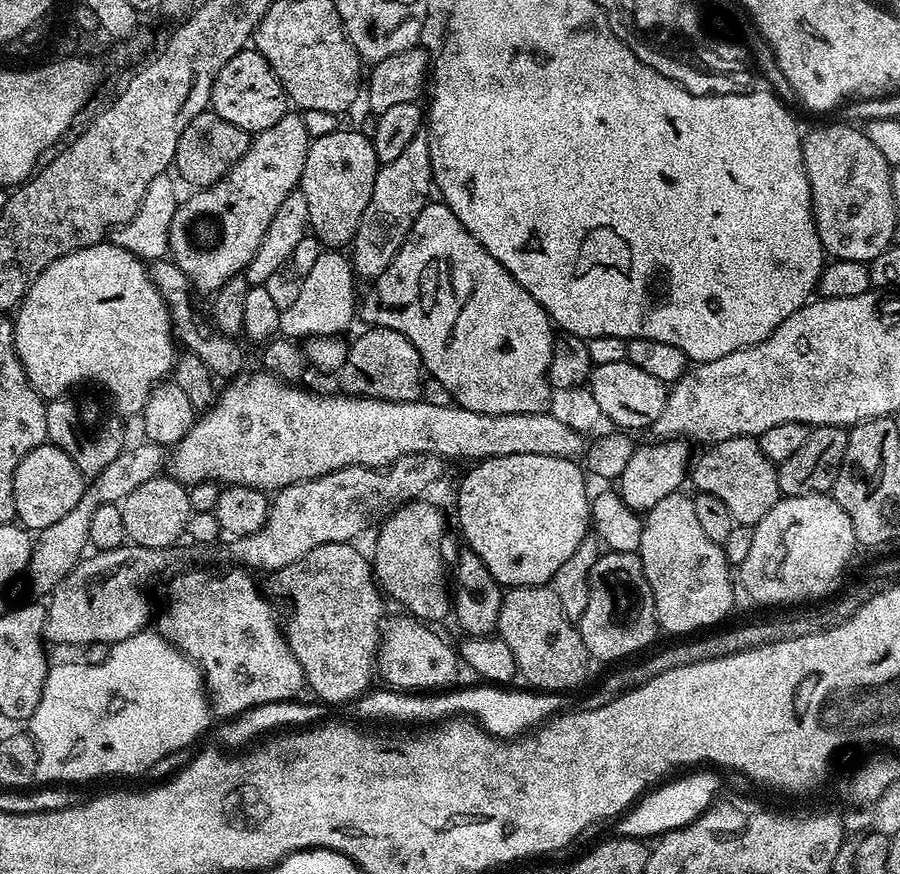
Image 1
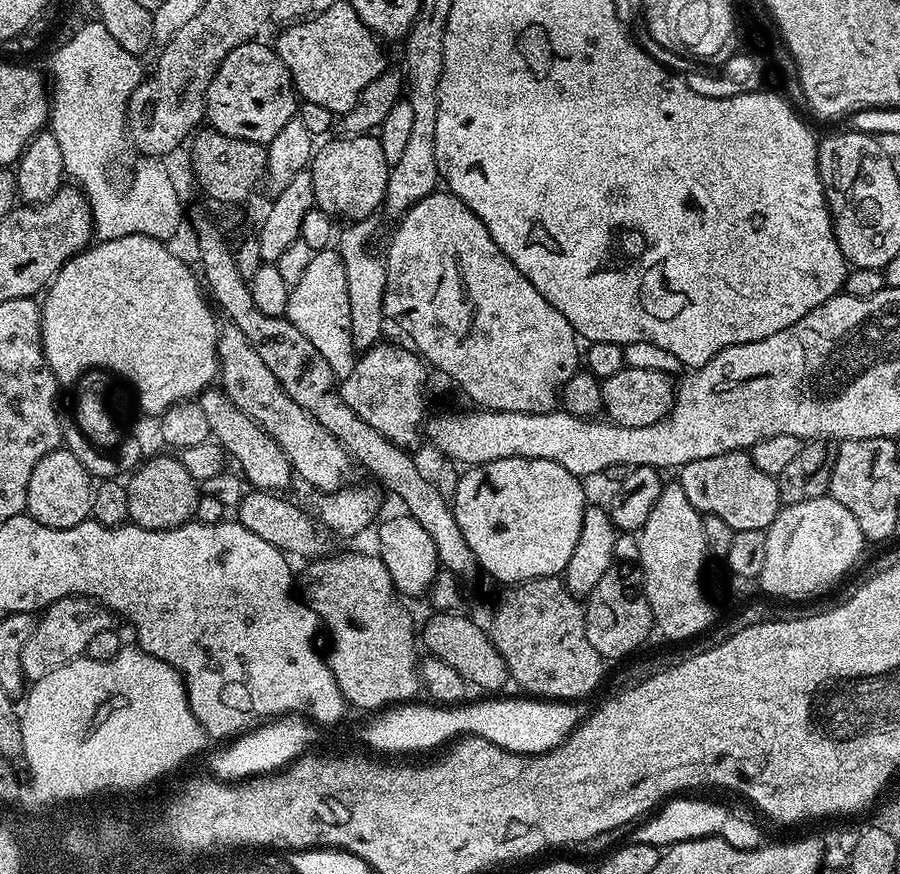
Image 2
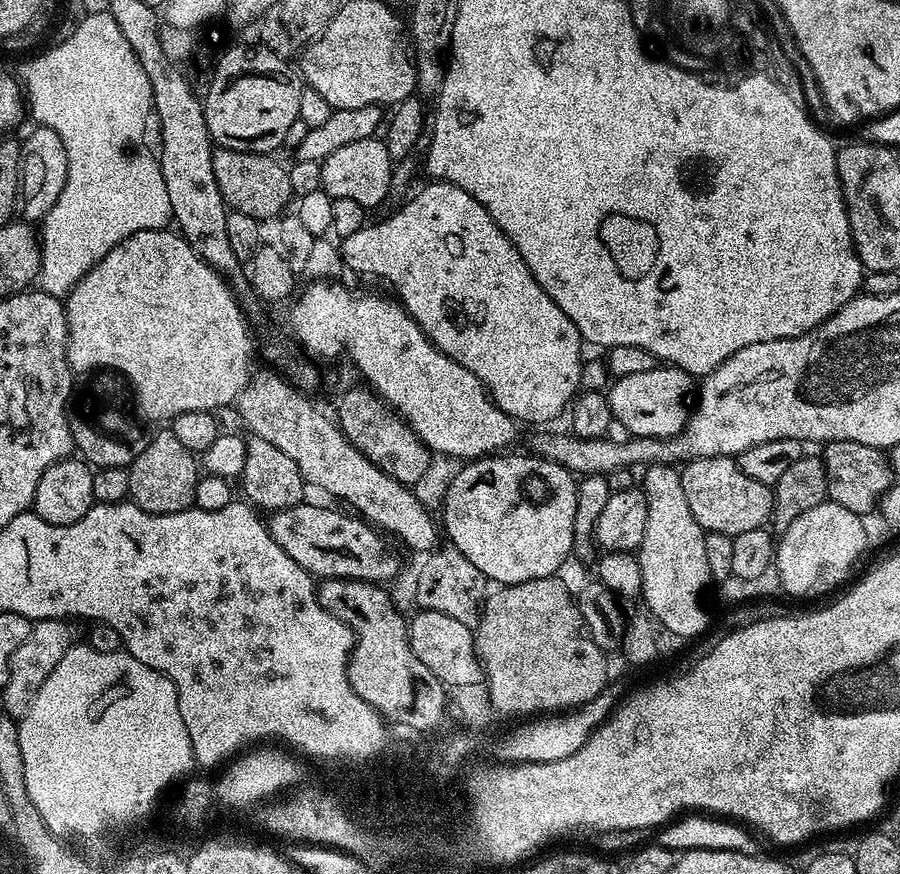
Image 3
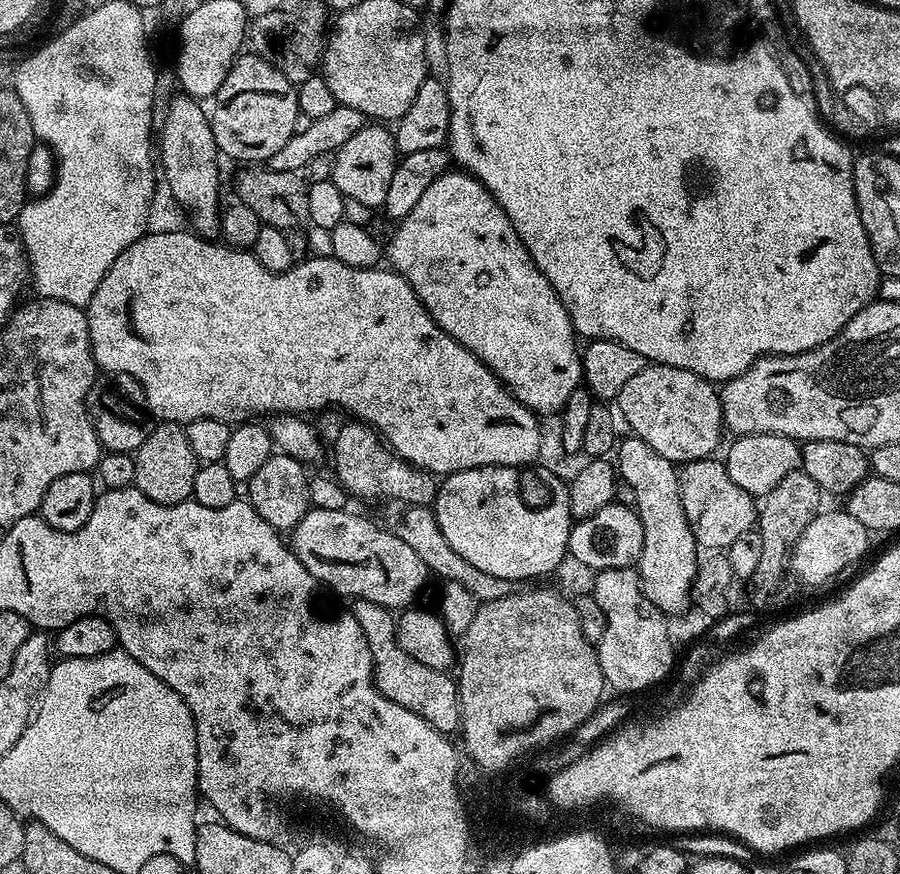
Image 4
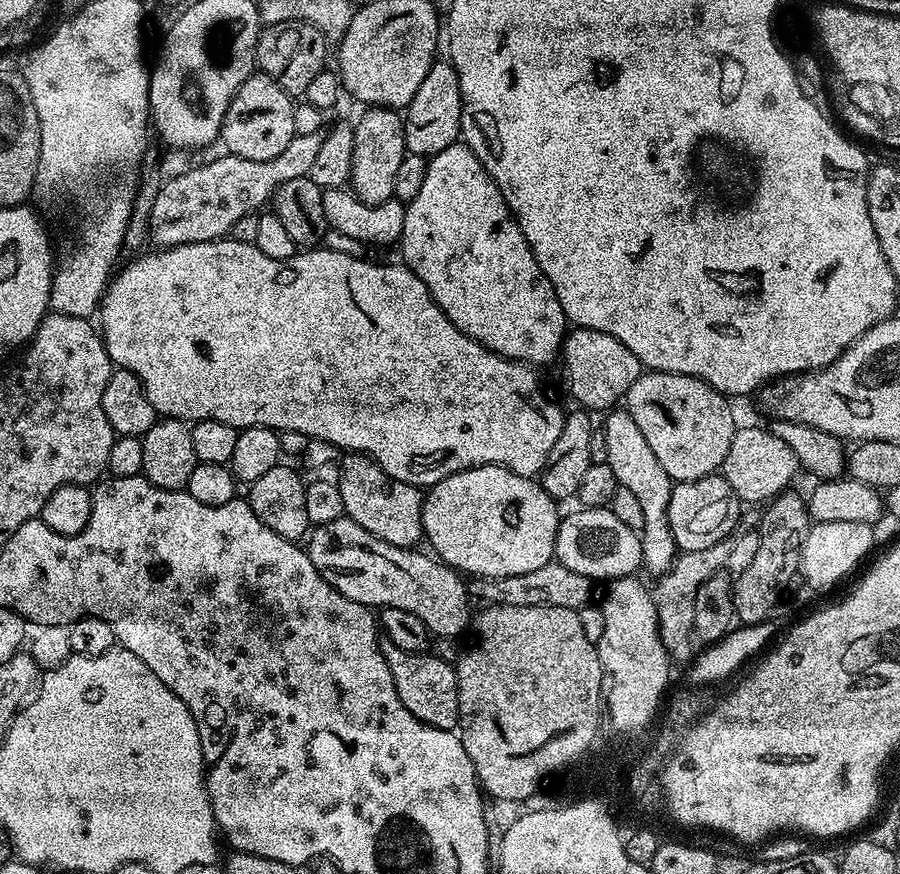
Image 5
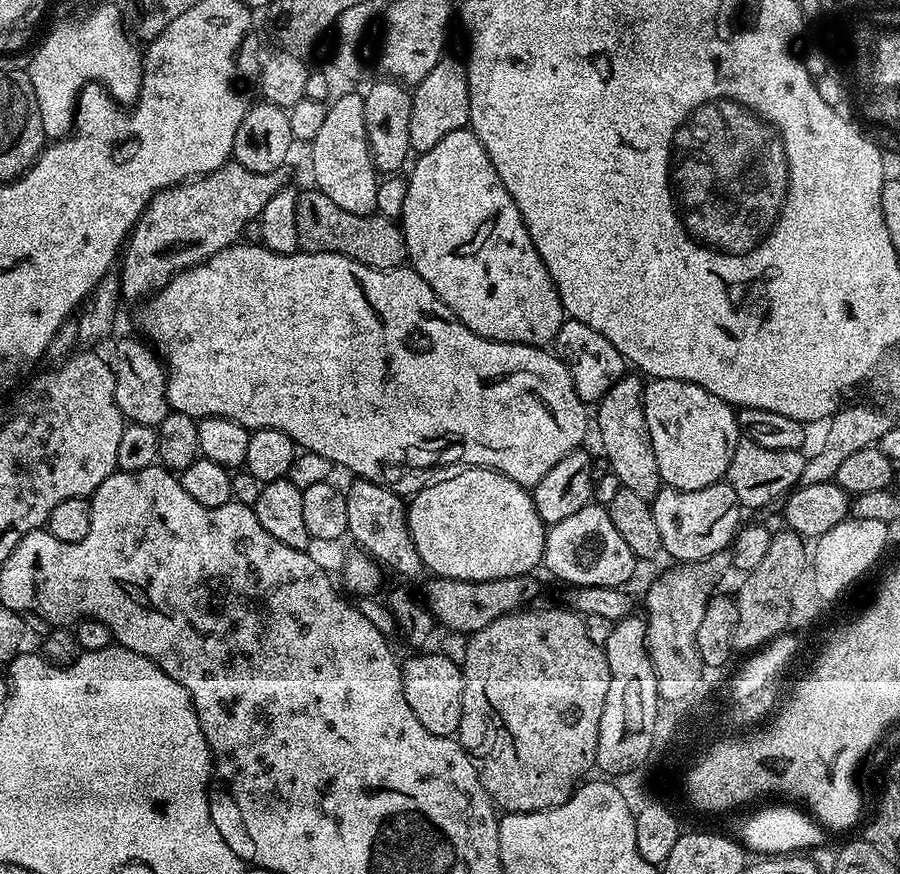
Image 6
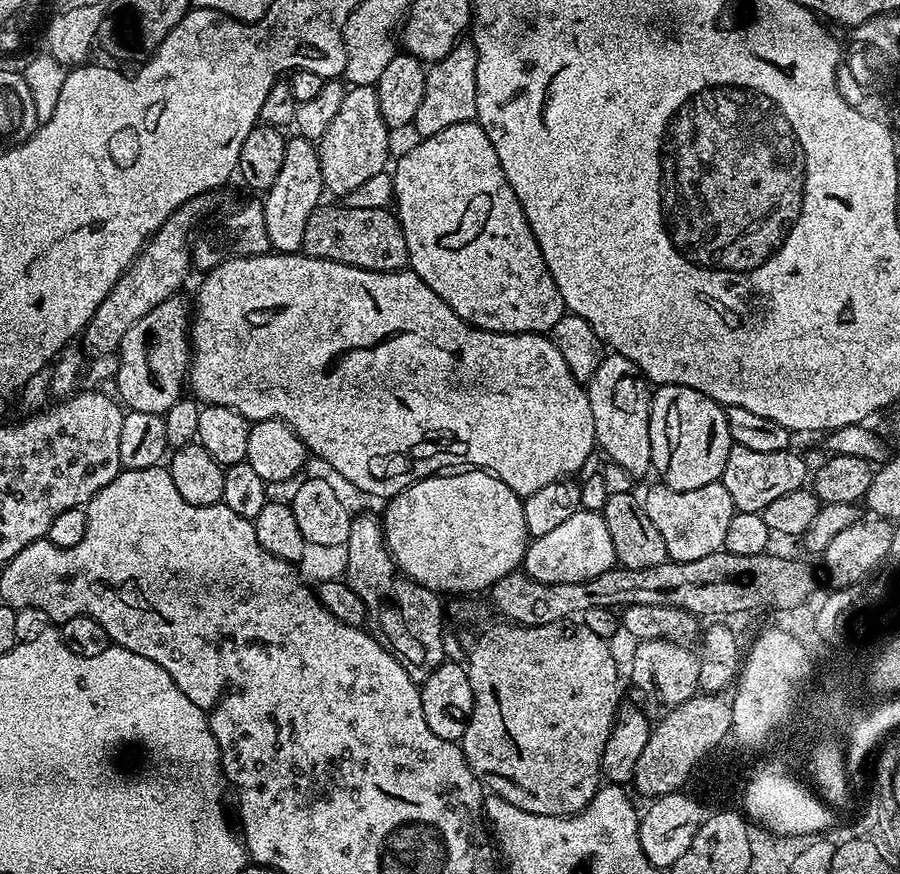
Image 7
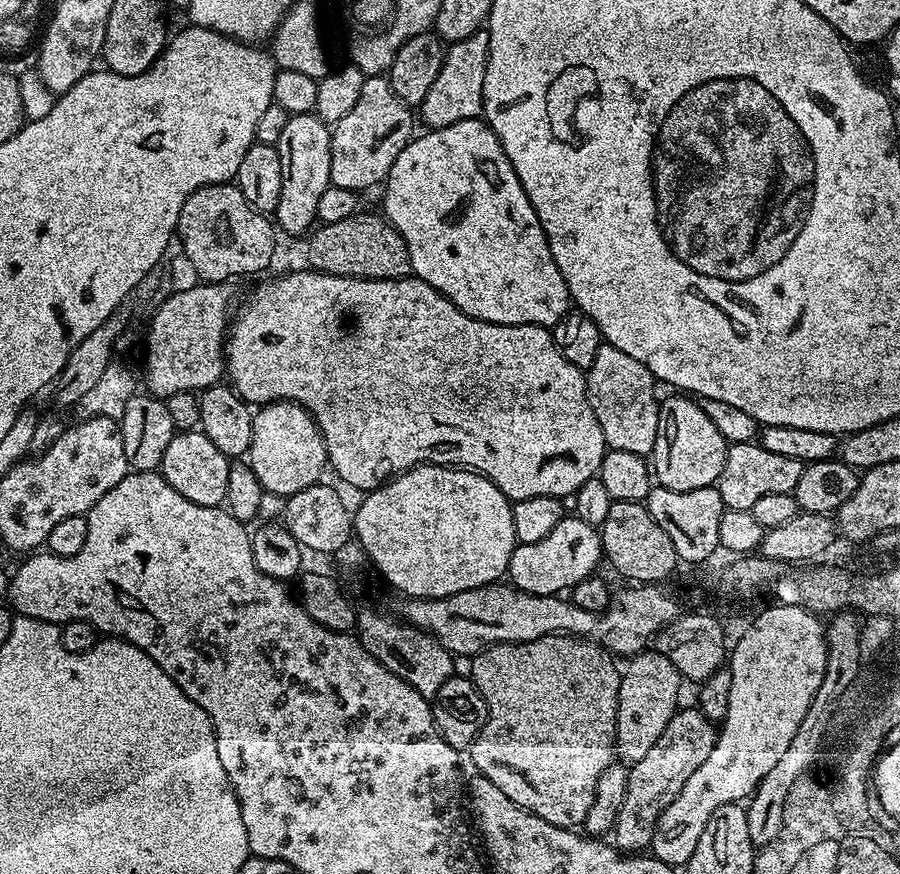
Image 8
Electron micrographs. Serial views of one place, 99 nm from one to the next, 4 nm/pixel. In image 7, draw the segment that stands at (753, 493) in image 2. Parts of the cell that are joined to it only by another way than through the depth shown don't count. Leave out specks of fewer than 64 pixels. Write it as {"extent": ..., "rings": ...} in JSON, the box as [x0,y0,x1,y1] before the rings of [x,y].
{"extent":[642,482,736,562],"rings":[[[653,482],[642,492],[642,499],[650,522],[654,522],[662,542],[666,542],[668,560],[694,562],[694,558],[706,558],[706,554],[723,549],[730,518],[736,513],[734,498],[730,498],[730,490],[723,482],[698,486],[698,490],[670,490],[670,486]]]}

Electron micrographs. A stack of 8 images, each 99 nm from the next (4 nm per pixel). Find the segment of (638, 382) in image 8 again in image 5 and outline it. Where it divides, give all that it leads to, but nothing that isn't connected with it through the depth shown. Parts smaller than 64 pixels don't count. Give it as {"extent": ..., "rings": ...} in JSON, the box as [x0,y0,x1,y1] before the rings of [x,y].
{"extent":[602,410,678,578],"rings":[[[612,410],[603,417],[602,433],[606,440],[607,459],[610,470],[614,470],[617,485],[632,491],[638,498],[644,519],[644,530],[640,533],[642,542],[643,567],[653,572],[653,577],[659,578],[671,570],[675,562],[678,549],[674,542],[674,534],[668,525],[668,511],[670,510],[670,494],[674,481],[662,465],[658,462],[654,450],[646,443],[642,430],[630,418],[627,410]]]}

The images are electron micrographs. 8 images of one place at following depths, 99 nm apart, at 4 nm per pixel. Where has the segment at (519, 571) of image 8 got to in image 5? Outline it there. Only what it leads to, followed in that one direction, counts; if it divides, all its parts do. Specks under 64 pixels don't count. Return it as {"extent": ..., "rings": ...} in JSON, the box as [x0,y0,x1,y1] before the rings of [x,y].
{"extent":[555,507,644,582],"rings":[[[581,507],[579,511],[569,516],[567,513],[558,526],[555,554],[558,563],[578,574],[586,574],[594,582],[611,582],[639,573],[644,562],[640,533],[630,530],[630,526],[614,518],[611,507]]]}

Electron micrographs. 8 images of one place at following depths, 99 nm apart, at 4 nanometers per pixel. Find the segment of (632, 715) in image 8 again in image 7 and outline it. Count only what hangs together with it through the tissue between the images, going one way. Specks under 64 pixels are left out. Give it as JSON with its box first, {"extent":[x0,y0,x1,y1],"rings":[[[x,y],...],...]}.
{"extent":[630,640,700,719],"rings":[[[644,640],[635,647],[630,676],[635,688],[642,694],[642,707],[649,719],[665,717],[682,702],[697,695],[700,659],[687,645],[672,640]]]}

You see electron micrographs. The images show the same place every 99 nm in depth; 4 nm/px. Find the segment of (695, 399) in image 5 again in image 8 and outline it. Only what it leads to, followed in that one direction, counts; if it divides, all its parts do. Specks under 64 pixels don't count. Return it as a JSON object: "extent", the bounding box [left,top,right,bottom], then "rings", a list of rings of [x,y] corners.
{"extent":[650,395,729,490],"rings":[[[668,395],[672,396],[660,400],[658,438],[650,457],[655,483],[666,490],[711,488],[722,474],[729,443],[718,434],[718,426],[706,418],[703,407],[691,395]]]}

